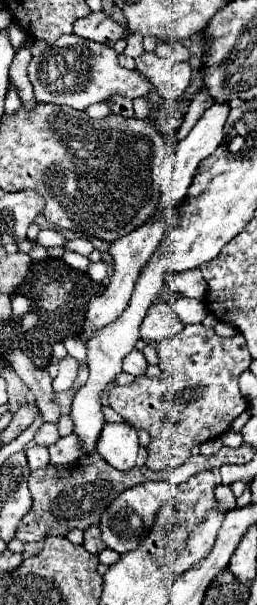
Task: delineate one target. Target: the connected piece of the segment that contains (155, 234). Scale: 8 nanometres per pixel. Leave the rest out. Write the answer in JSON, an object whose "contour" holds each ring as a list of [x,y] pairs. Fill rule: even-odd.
{"contour":[[[176,213],[174,215],[164,215],[162,219],[154,221],[154,223],[144,223],[142,227],[138,227],[136,231],[128,233],[126,237],[120,237],[118,241],[112,241],[110,243],[110,249],[108,253],[112,255],[112,265],[114,265],[114,275],[110,277],[110,285],[106,287],[106,291],[96,297],[94,301],[90,301],[88,305],[88,311],[86,311],[86,329],[84,329],[84,335],[80,335],[80,339],[84,343],[88,343],[88,339],[102,327],[106,327],[106,323],[110,325],[110,321],[116,321],[122,311],[126,309],[128,301],[130,301],[130,293],[134,291],[134,281],[138,277],[138,273],[142,271],[142,267],[148,263],[148,259],[152,257],[154,249],[160,245],[164,233],[168,231],[168,227],[176,221]]]}

